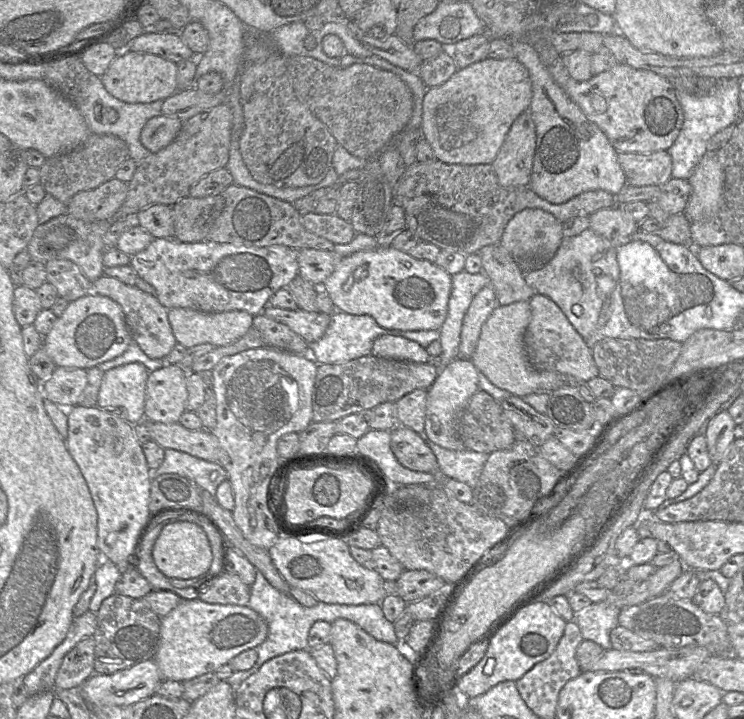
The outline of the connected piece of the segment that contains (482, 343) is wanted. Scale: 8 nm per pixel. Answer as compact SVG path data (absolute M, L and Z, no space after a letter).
M529 301L497 306L483 324L480 338L471 357L478 371L487 376L498 388L519 397L534 393L552 393L564 386L577 386L579 383L571 376L559 372L538 370L531 364L524 345L524 335L530 319Z

